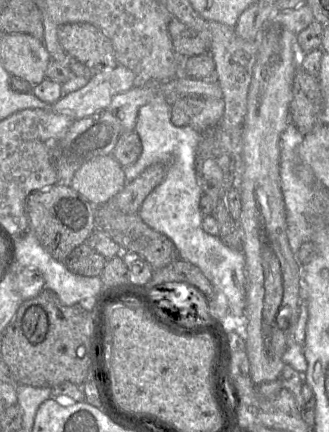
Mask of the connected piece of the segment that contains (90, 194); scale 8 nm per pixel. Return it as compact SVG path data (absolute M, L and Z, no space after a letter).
M98 156L83 164L70 187L94 206L107 203L126 185L123 167L111 156Z

